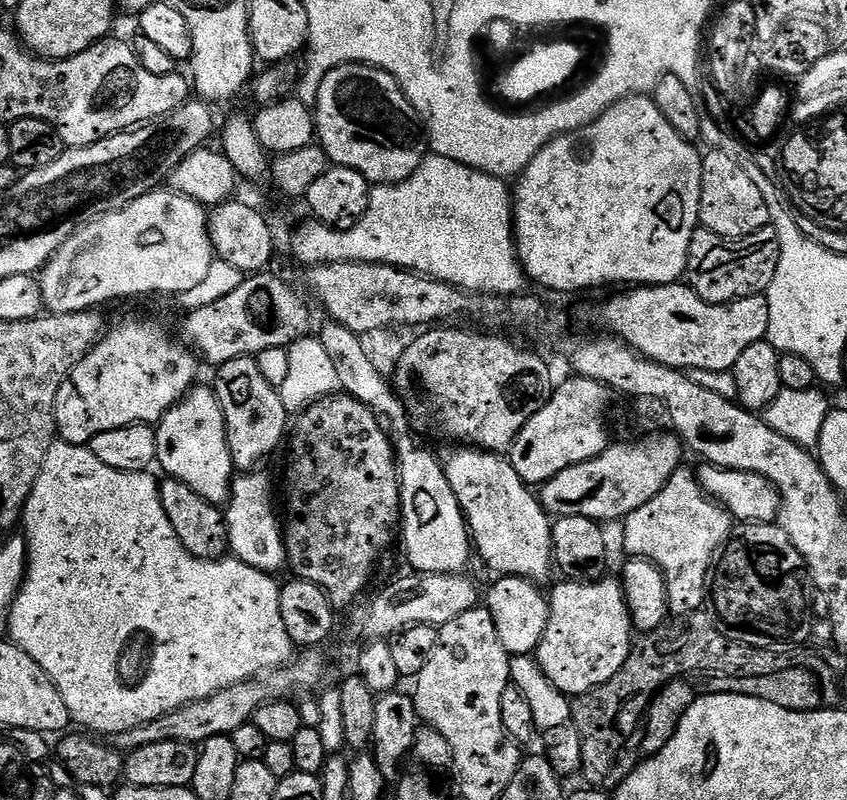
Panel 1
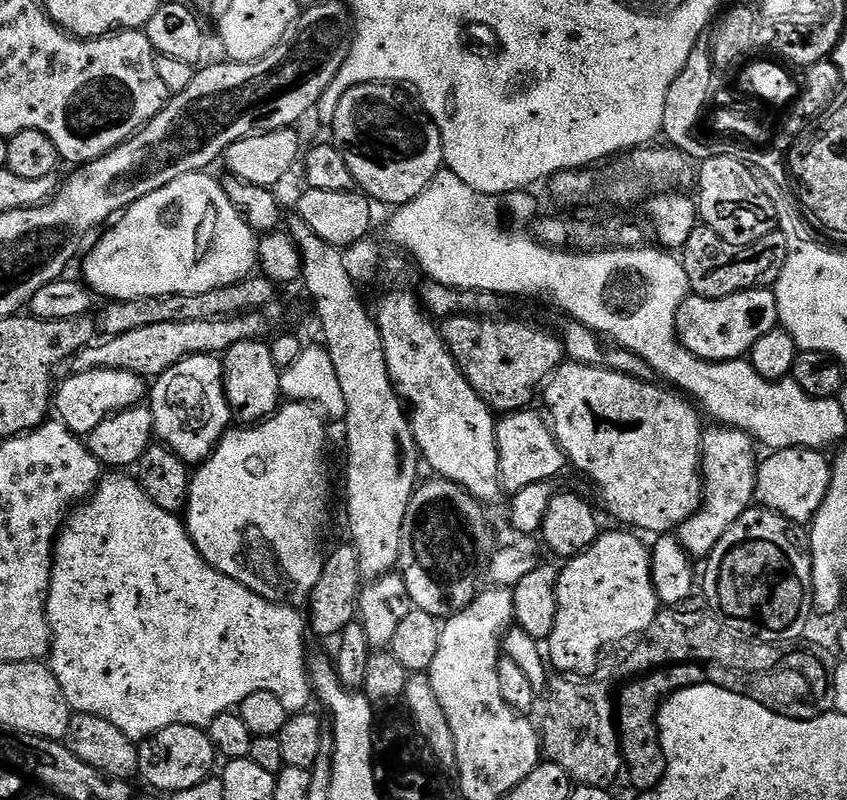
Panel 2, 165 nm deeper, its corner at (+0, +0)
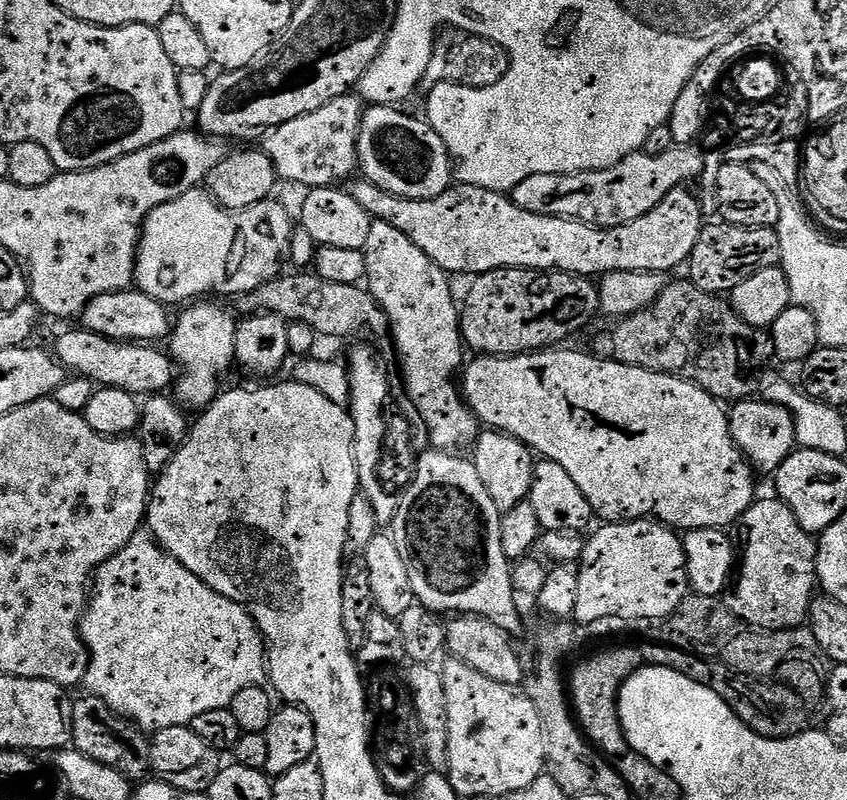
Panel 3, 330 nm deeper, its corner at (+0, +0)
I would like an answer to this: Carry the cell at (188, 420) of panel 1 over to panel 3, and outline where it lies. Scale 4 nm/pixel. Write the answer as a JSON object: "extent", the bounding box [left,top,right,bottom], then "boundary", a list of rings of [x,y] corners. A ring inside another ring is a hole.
{"extent":[170,302,237,410],"boundary":[[[208,302],[189,303],[183,309],[185,312],[175,317],[170,333],[170,355],[180,371],[174,384],[174,396],[188,410],[207,408],[222,391],[220,375],[236,364],[237,317],[220,304],[204,303]]]}

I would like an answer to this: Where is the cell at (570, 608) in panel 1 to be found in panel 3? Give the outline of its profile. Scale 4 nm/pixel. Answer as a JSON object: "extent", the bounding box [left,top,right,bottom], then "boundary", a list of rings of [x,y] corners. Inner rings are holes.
{"extent":[574,520,689,625],"boundary":[[[625,520],[623,522],[610,522],[605,526],[600,526],[596,533],[587,537],[584,545],[584,553],[578,561],[580,567],[580,577],[578,578],[578,606],[574,613],[574,620],[577,625],[596,624],[599,620],[665,620],[671,612],[683,602],[685,596],[689,595],[688,572],[686,570],[686,554],[684,553],[683,539],[668,525],[660,523],[658,520]]]}

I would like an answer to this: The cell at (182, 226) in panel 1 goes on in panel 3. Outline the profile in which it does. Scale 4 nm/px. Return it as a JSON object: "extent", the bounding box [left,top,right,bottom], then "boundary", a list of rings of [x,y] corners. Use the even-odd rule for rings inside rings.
{"extent":[135,187,294,306],"boundary":[[[203,187],[191,188],[186,194],[182,194],[178,198],[174,198],[170,202],[166,202],[162,206],[155,208],[146,218],[143,229],[140,233],[140,247],[136,249],[136,278],[135,287],[139,291],[150,294],[150,298],[154,298],[159,304],[165,306],[173,306],[172,304],[183,305],[185,302],[195,301],[197,298],[204,298],[207,292],[216,291],[220,296],[229,296],[235,298],[243,296],[245,292],[252,292],[258,286],[262,286],[266,282],[270,282],[275,276],[281,275],[280,255],[287,253],[292,246],[292,230],[294,220],[288,217],[288,212],[282,205],[276,201],[276,198],[269,198],[258,202],[254,206],[250,206],[246,210],[238,210],[231,212],[228,208],[221,208],[212,198],[212,193]]]}

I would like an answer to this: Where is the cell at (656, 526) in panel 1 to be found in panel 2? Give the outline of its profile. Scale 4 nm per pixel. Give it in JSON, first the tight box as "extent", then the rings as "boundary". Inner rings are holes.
{"extent":[678,426,758,558],"boundary":[[[725,426],[709,427],[704,433],[700,475],[702,499],[700,508],[678,529],[678,539],[693,558],[706,558],[718,546],[722,534],[743,512],[753,507],[756,494],[758,444],[751,433]]]}

